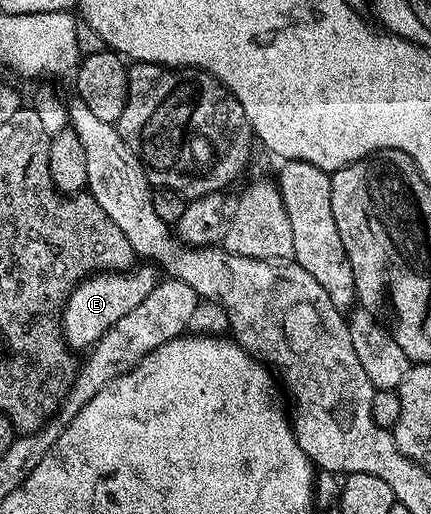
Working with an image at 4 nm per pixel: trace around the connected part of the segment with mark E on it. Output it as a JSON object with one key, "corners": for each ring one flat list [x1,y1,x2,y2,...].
{"corners":[[152,265,140,266,133,266,127,271,102,271,98,275,90,275,68,294,60,325,64,332,64,342,73,352,80,353,80,350,83,352,91,348,119,319,126,317,130,309,142,305,142,301,150,297,158,282,157,268]]}

